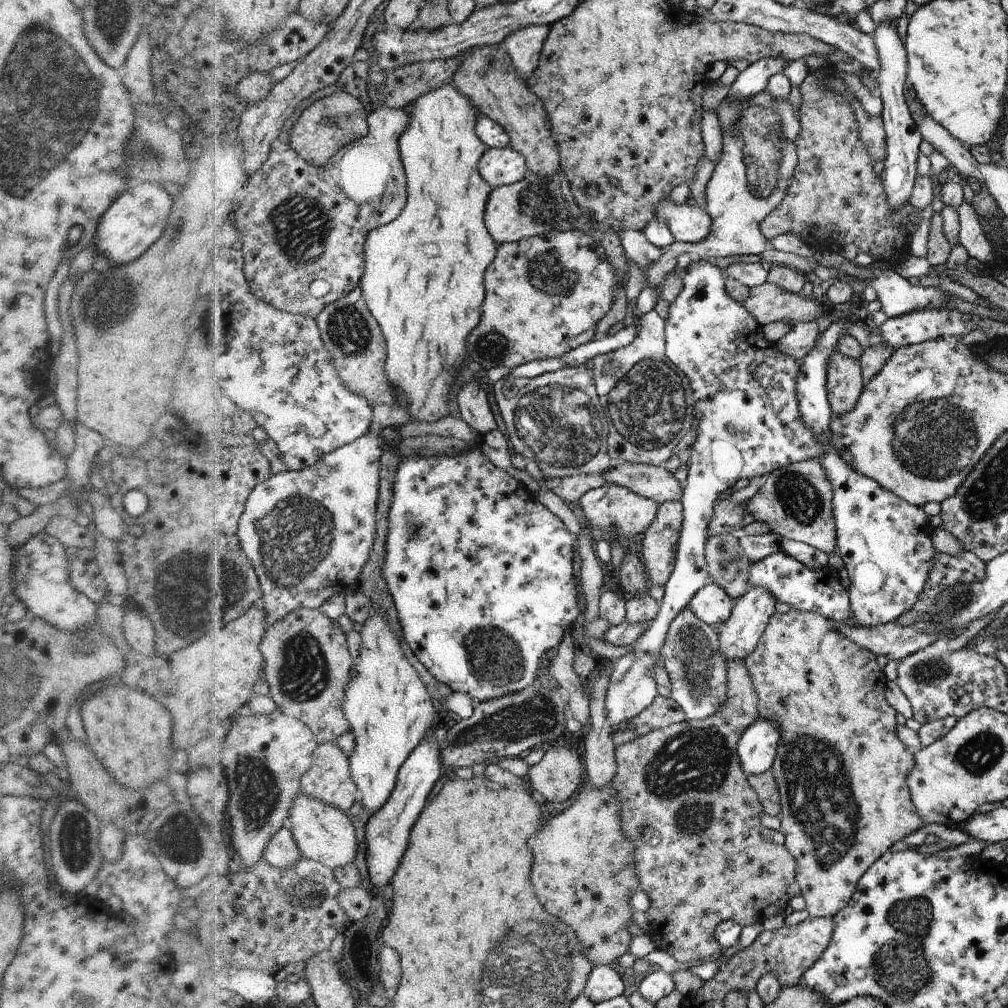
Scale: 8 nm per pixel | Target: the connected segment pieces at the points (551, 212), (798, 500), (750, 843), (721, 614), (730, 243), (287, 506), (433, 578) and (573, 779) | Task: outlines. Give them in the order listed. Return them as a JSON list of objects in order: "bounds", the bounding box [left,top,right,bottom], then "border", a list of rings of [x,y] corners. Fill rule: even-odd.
[{"bounds":[485,171,568,244],"border":[[[527,171],[525,177],[517,183],[496,187],[489,194],[485,206],[485,225],[498,244],[511,243],[523,238],[540,236],[548,230],[556,230],[556,226],[566,220],[568,206],[562,198],[558,175],[543,177]]]},{"bounds":[744,460,837,555],"border":[[[818,460],[802,461],[796,465],[788,465],[784,469],[776,469],[763,479],[764,483],[760,490],[757,490],[756,494],[746,501],[744,516],[748,520],[766,523],[770,527],[770,531],[776,533],[780,538],[802,541],[824,551],[827,555],[836,550],[837,527],[836,514],[834,514],[833,484]]]},{"bounds":[612,659,801,962],"border":[[[730,659],[727,663],[727,699],[718,707],[718,710],[707,719],[694,720],[686,719],[681,723],[674,723],[663,729],[652,729],[646,735],[637,736],[633,741],[618,745],[615,748],[617,771],[613,776],[612,788],[619,794],[620,818],[623,831],[625,828],[626,836],[632,840],[637,850],[635,851],[635,871],[639,880],[640,890],[648,894],[652,906],[647,911],[652,918],[653,930],[656,948],[665,950],[671,956],[674,956],[678,962],[694,962],[694,960],[707,959],[713,961],[722,954],[722,947],[719,945],[716,937],[716,928],[722,921],[731,920],[737,922],[741,927],[762,922],[763,919],[770,918],[782,911],[784,904],[789,904],[794,897],[801,894],[801,888],[798,884],[798,862],[797,858],[788,850],[784,844],[768,842],[760,834],[760,812],[763,812],[763,806],[758,802],[757,791],[750,786],[748,776],[742,770],[739,761],[738,744],[744,732],[759,717],[759,696],[755,689],[753,678],[746,666],[745,659]]]},{"bounds":[688,583,735,624],"border":[[[717,583],[700,589],[689,602],[688,608],[706,624],[722,624],[728,621],[734,609],[735,601],[728,592]]]},{"bounds":[647,89,802,286],"border":[[[766,89],[757,92],[754,96],[741,101],[731,103],[724,99],[716,111],[721,126],[722,151],[721,157],[715,164],[715,169],[705,189],[706,210],[713,219],[714,230],[711,231],[704,241],[682,242],[674,241],[667,252],[664,252],[656,262],[654,268],[649,269],[647,282],[650,286],[661,286],[664,281],[662,278],[667,272],[674,271],[677,258],[683,253],[692,256],[693,262],[704,258],[728,258],[735,254],[746,256],[746,254],[762,254],[770,244],[762,234],[759,224],[766,218],[787,196],[786,191],[789,187],[791,176],[798,164],[797,144],[802,126],[799,112],[793,105],[788,103],[788,99],[773,97]]]},{"bounds":[239,435,386,620],"border":[[[366,435],[351,445],[346,445],[341,449],[335,450],[333,453],[322,457],[316,465],[304,468],[301,471],[289,470],[288,472],[274,475],[265,483],[259,484],[256,490],[251,494],[247,502],[247,509],[242,515],[239,524],[239,535],[241,543],[246,554],[256,567],[258,576],[261,578],[261,583],[265,592],[263,605],[268,614],[276,614],[277,620],[286,618],[290,613],[302,607],[310,607],[318,609],[324,606],[330,598],[340,596],[340,594],[349,595],[358,593],[360,588],[360,576],[365,572],[364,566],[368,564],[374,544],[376,544],[376,532],[378,532],[378,502],[380,502],[380,470],[382,470],[382,456],[384,456],[384,448],[386,448],[386,440],[381,436]]]},{"bounds":[382,446,580,704],"border":[[[477,446],[472,449],[461,453],[456,456],[447,457],[430,457],[430,458],[410,458],[405,461],[402,465],[399,465],[398,474],[396,476],[396,482],[394,484],[394,498],[390,509],[389,516],[389,533],[386,540],[386,560],[382,567],[382,573],[387,581],[389,590],[394,598],[398,610],[398,616],[400,617],[400,623],[402,624],[402,629],[404,632],[404,637],[406,638],[411,649],[416,654],[417,658],[422,662],[427,670],[440,682],[446,683],[454,692],[469,694],[470,698],[476,704],[480,704],[484,701],[492,701],[494,699],[504,697],[507,694],[518,693],[526,690],[526,688],[535,688],[534,680],[536,680],[536,670],[540,668],[540,660],[542,656],[550,650],[550,648],[556,648],[564,636],[564,632],[568,630],[570,624],[576,622],[576,618],[580,616],[580,604],[578,604],[578,590],[576,590],[576,578],[574,578],[574,568],[572,568],[572,560],[574,556],[578,554],[578,543],[574,533],[569,530],[569,528],[563,523],[563,520],[558,516],[554,516],[552,512],[548,512],[547,506],[542,506],[540,502],[534,500],[535,496],[532,496],[526,488],[522,488],[523,484],[520,484],[515,478],[512,478],[505,470],[496,468],[492,462],[490,462],[480,451]]]},{"bounds":[529,745,582,802],"border":[[[548,745],[538,764],[529,769],[531,786],[546,802],[568,800],[582,782],[582,764],[572,748]]]}]

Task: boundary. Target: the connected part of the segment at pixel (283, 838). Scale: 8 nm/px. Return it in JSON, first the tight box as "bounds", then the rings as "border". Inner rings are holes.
{"bounds":[265,826,304,868],"border":[[[288,826],[282,827],[265,850],[265,860],[273,868],[290,867],[304,857],[303,850],[298,844],[293,830]]]}

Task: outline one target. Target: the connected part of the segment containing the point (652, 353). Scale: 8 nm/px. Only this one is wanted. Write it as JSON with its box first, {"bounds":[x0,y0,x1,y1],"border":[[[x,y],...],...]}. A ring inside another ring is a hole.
{"bounds":[592,309,695,466],"border":[[[655,309],[635,324],[635,339],[625,347],[596,355],[592,370],[596,391],[602,396],[610,458],[627,463],[662,466],[672,448],[688,434],[695,416],[689,378],[665,354],[666,320]]]}

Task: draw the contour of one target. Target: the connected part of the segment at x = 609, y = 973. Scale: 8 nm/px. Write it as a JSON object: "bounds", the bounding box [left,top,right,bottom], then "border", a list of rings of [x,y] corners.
{"bounds":[585,965,626,1005],"border":[[[610,965],[594,967],[585,986],[585,996],[597,1005],[599,1002],[625,994],[626,986],[621,976],[622,972],[617,973]]]}

